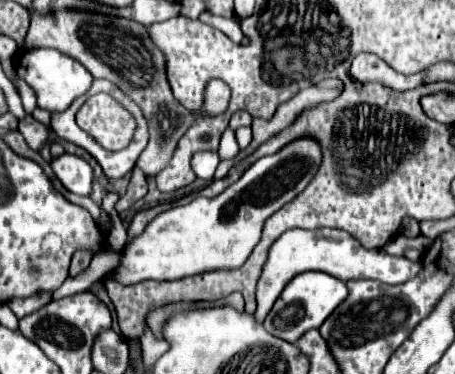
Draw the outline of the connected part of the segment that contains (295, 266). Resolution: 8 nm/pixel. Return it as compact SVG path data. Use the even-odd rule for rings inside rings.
M292 229L292 231L286 231L270 247L268 261L266 261L262 277L258 281L258 291L256 291L258 309L256 309L254 317L258 321L264 321L264 317L272 309L274 301L280 297L286 283L304 271L324 271L342 281L374 279L384 285L396 285L396 283L406 283L410 277L414 277L418 273L418 269L420 269L420 263L408 261L406 257L388 255L382 249L374 249L374 251L364 249L352 235L338 231L338 229L316 229L316 231Z

